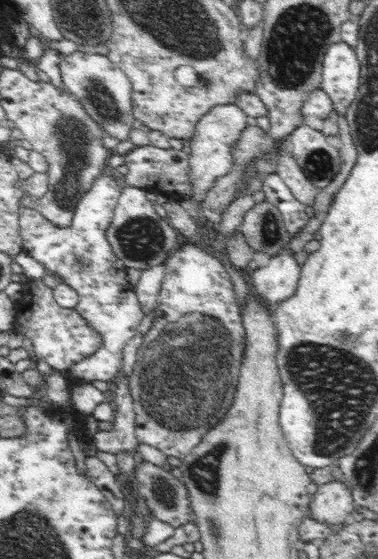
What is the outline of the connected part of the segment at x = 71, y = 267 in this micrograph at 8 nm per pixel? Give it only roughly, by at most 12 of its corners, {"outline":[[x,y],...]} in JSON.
{"outline":[[100,174],[66,228],[19,208],[23,250],[78,293],[101,337],[63,371],[119,376],[145,316],[106,240],[122,188]]}

